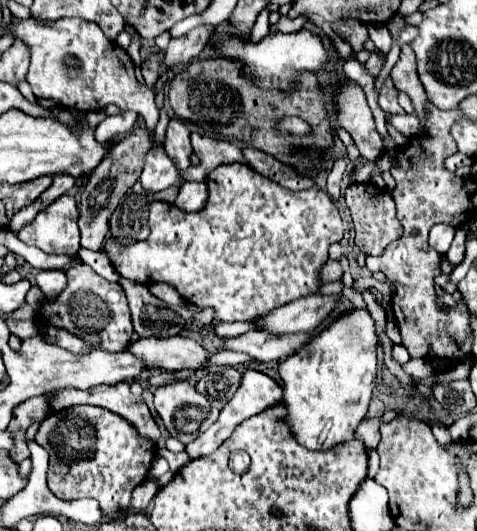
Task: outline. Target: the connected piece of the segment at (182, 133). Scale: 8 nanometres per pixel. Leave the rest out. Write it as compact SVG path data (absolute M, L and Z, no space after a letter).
M173 118L169 122L163 148L165 148L165 154L173 160L173 164L179 170L185 170L191 166L193 148L191 148L191 140L189 140L189 128L185 126L183 120Z

